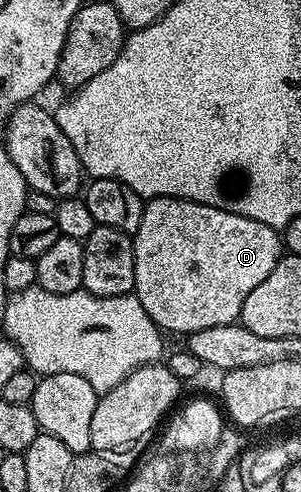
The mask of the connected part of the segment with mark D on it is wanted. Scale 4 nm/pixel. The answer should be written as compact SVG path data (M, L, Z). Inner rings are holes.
M161 195L143 206L140 225L132 238L136 265L133 294L138 296L140 305L144 305L144 313L152 317L159 329L166 333L175 331L180 337L213 326L238 323L244 297L248 297L248 293L276 269L284 254L283 240L275 228L252 221L252 217L240 217L196 201L173 199L171 195Z

